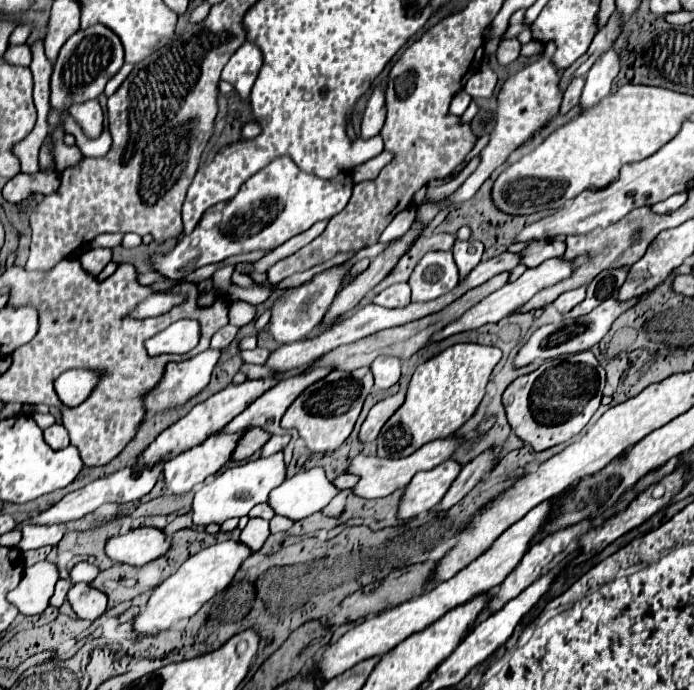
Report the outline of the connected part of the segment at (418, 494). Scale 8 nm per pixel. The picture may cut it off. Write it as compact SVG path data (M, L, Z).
M448 459L436 469L418 473L404 489L404 497L398 507L398 517L406 521L430 511L436 503L442 501L442 497L446 495L460 471L462 465L454 459Z

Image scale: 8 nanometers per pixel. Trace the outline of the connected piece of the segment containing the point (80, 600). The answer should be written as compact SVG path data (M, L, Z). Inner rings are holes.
M76 583L68 591L68 601L80 619L94 621L106 611L108 597L106 597L106 593L90 587L88 583Z

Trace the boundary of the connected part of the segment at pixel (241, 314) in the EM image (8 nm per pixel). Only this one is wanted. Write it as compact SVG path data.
M244 301L231 302L229 307L229 322L239 323L239 327L248 324L255 318L255 307Z

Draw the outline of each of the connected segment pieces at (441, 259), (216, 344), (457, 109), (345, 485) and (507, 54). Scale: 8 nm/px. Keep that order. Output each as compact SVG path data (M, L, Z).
M430 251L416 265L412 277L412 301L432 301L458 285L458 269L450 251Z
M228 324L223 328L219 329L211 339L210 348L211 348L211 344L212 344L212 347L216 349L220 349L220 348L222 349L225 345L224 343L227 343L229 345L236 337L238 329L239 329L238 327L235 327L231 324Z
M460 91L460 93L452 99L452 103L450 103L450 113L452 113L452 115L462 115L462 113L466 111L468 103L470 103L470 95L464 93L464 91Z
M344 473L334 479L334 485L338 485L338 489L352 489L358 481L360 481L360 477L356 477L352 473Z
M518 39L502 41L502 43L498 45L498 51L496 51L498 61L516 61L516 59L520 57L520 49L522 49L522 45L520 45Z

